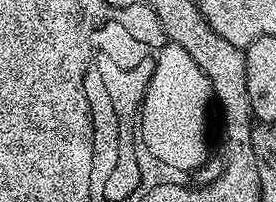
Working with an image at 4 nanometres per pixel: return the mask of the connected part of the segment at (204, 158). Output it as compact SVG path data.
M167 42L159 48L138 118L138 133L145 152L147 149L170 169L197 172L210 159L208 117L213 99L207 75L180 45Z

